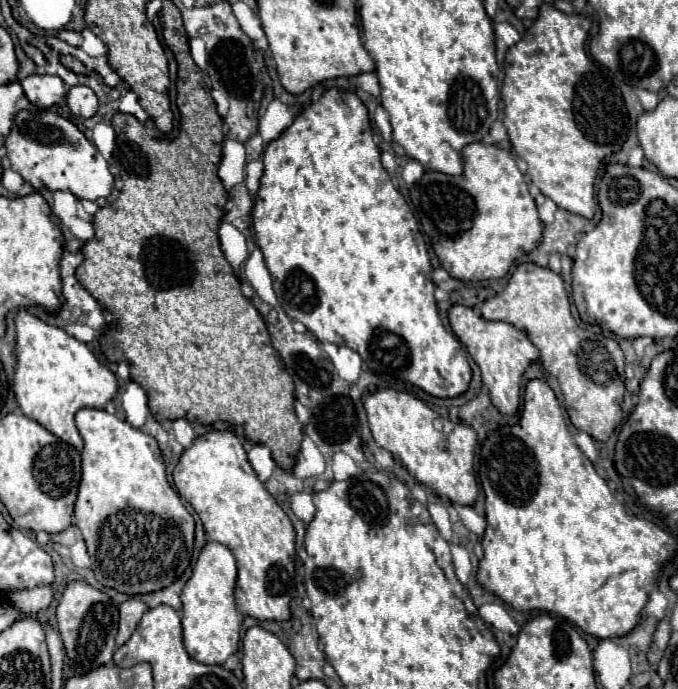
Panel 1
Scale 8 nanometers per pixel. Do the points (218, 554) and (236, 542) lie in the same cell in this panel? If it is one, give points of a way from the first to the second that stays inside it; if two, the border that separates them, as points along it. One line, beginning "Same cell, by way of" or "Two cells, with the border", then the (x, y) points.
Two cells, with the border (208, 540), (225, 545), (236, 558), (238, 578), (235, 588), (235, 602), (241, 616), (244, 617)

